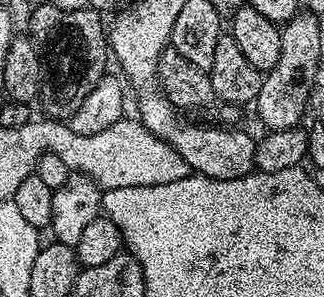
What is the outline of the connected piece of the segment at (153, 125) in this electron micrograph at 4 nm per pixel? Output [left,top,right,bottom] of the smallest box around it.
[138,89,257,180]

